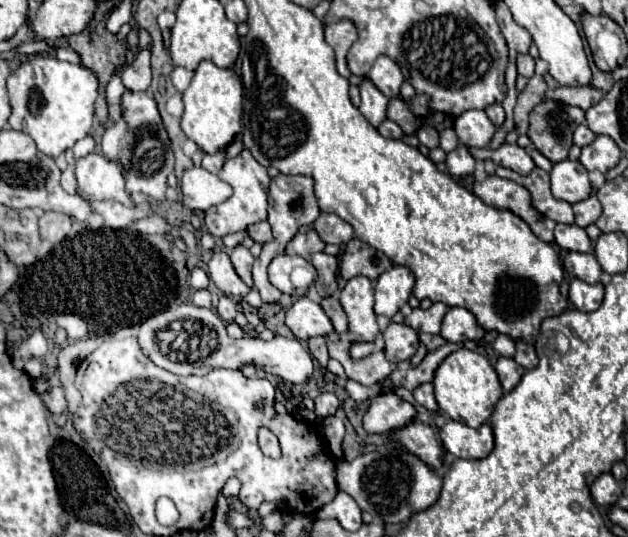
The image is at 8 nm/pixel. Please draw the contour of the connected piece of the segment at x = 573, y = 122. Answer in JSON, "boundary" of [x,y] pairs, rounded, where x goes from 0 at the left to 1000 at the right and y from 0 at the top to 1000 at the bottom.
{"boundary":[[[871,182],[842,212],[842,257],[849,272],[884,305],[903,294],[912,272],[912,242],[928,227],[932,209],[925,201]]]}

